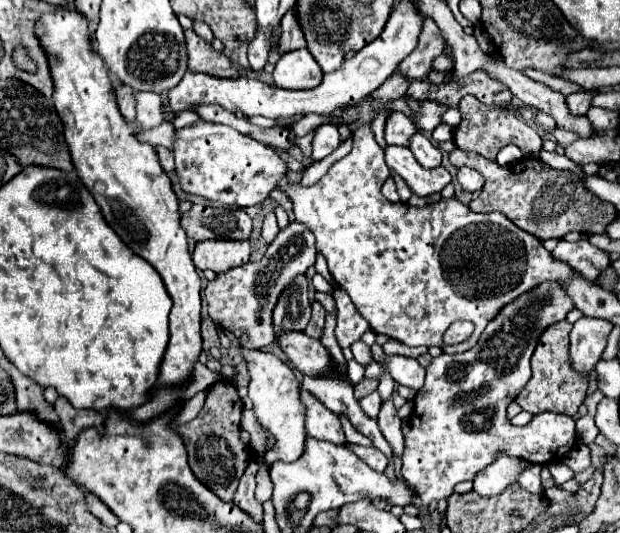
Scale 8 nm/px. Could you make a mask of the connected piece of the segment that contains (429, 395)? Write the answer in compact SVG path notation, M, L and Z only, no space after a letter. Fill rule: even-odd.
M541 283L535 289L523 293L521 297L507 303L499 315L485 327L479 343L465 353L459 355L439 355L427 367L425 385L415 395L415 409L409 417L411 431L405 433L405 451L403 451L403 469L401 475L411 483L423 505L429 505L433 499L443 499L453 493L453 487L461 481L473 481L473 477L495 461L497 453L503 451L511 457L525 459L529 463L549 463L567 457L573 449L575 435L575 419L565 417L561 413L551 411L535 415L527 427L515 427L507 419L507 405L523 391L527 381L531 379L531 355L539 343L541 333L561 319L575 307L575 303L567 297L567 291L559 283Z

